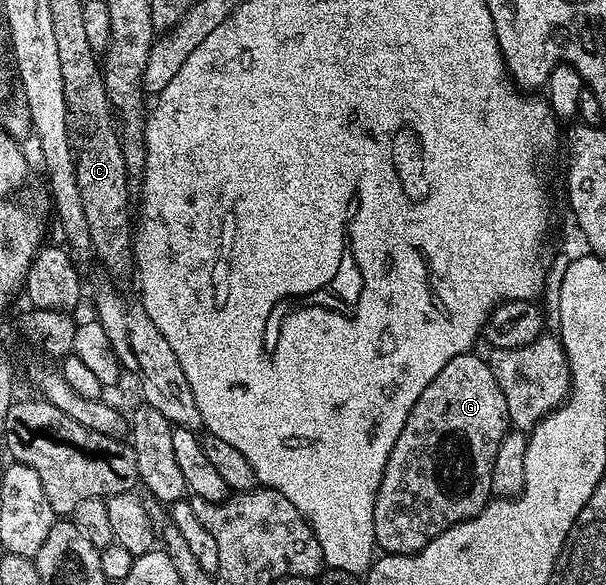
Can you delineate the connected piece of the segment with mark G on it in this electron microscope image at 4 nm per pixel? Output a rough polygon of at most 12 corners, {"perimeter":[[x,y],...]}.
{"perimeter":[[490,362],[417,397],[373,509],[416,555],[492,498],[509,420]]}

